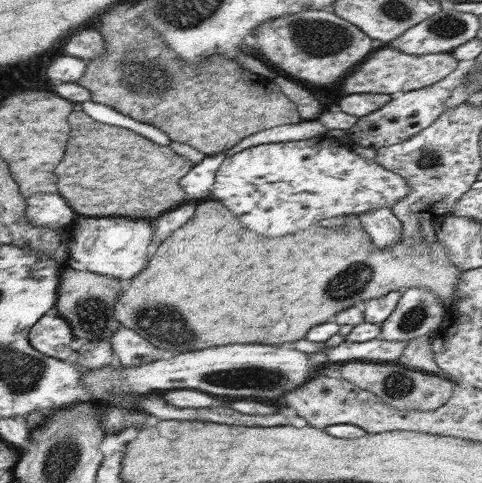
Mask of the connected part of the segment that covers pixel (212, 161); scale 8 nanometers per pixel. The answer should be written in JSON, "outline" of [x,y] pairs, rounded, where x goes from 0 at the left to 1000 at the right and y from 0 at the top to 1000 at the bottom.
{"outline":[[[467,317],[436,319],[376,371],[378,389],[390,400],[394,414],[419,418],[440,412],[440,379],[448,350],[467,329]]]}

